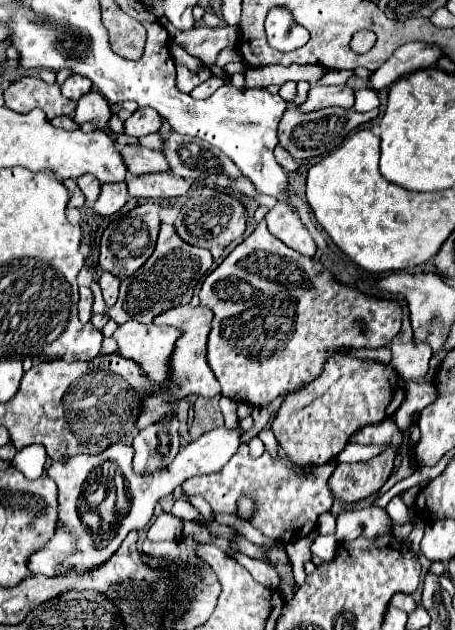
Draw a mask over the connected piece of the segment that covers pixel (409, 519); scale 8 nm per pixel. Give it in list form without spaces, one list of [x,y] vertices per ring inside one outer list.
[[[398,496],[390,500],[390,504],[386,506],[386,512],[392,518],[392,522],[396,522],[396,524],[414,524],[412,512],[408,508],[404,508],[404,502]]]

